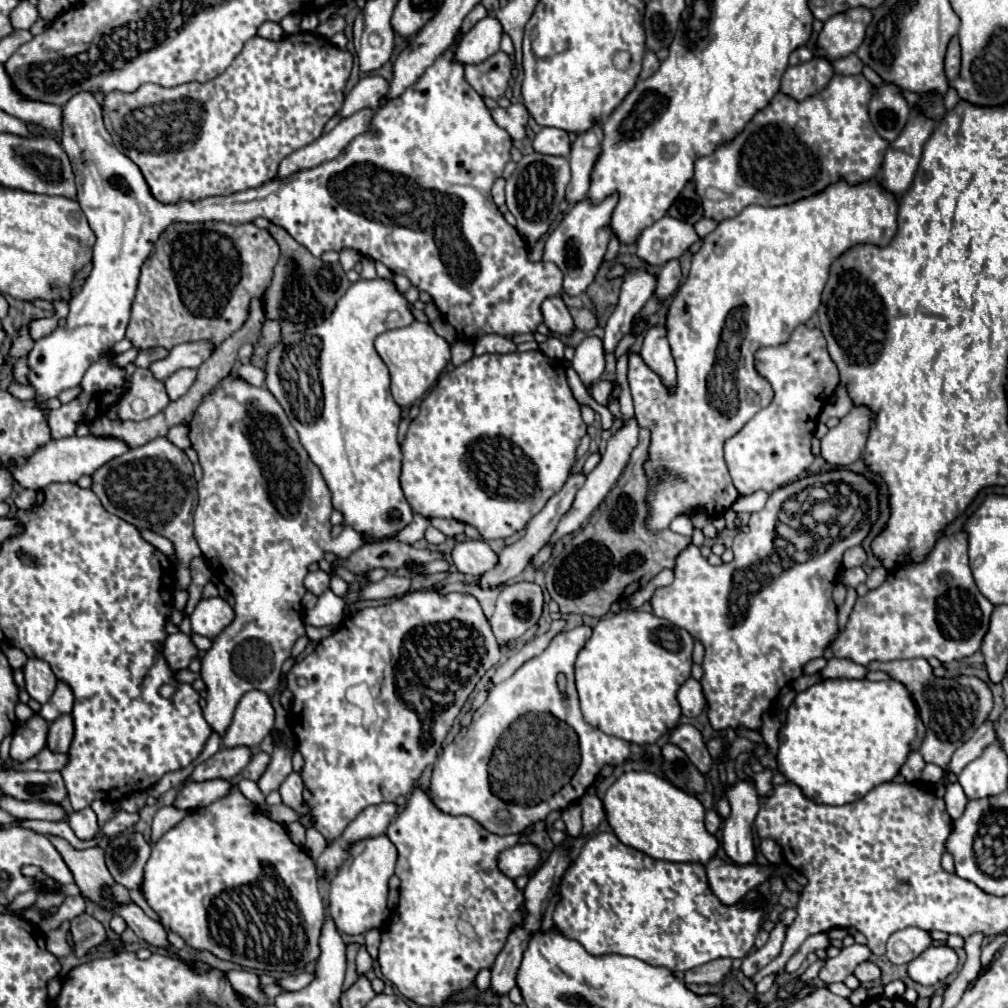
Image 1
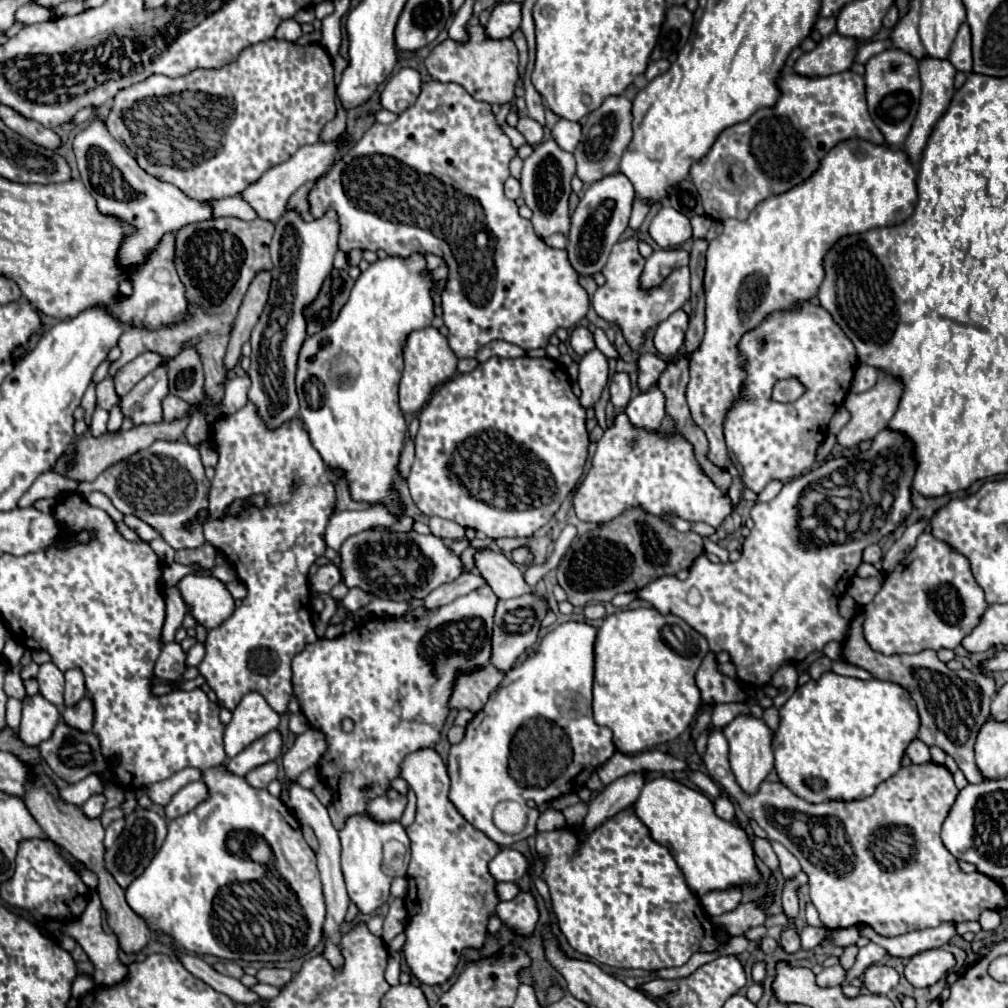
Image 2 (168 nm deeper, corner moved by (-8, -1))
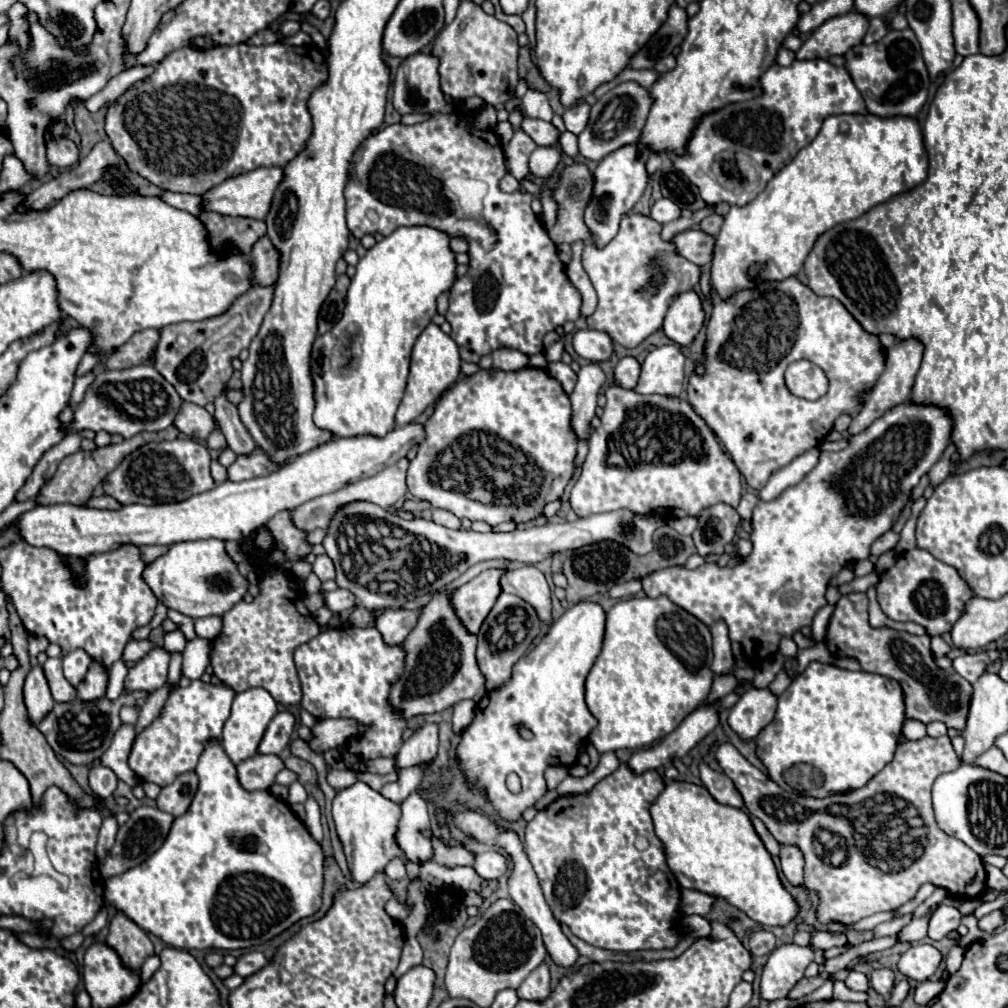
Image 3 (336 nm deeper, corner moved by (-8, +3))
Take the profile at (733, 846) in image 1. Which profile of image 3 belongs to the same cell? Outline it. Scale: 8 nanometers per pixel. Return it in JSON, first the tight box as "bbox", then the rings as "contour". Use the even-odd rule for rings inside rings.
{"bbox":[728,688,776,740],"contour":[[[748,688],[730,710],[728,724],[740,740],[754,740],[774,720],[776,696],[768,690]]]}

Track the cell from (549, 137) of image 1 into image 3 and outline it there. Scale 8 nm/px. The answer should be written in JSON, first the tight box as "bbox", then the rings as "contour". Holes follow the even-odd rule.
{"bbox":[562,102,590,136],"contour":[[[582,102],[582,104],[576,104],[576,106],[572,106],[572,108],[568,108],[568,110],[564,112],[564,116],[562,116],[566,130],[578,136],[578,134],[586,128],[588,114],[590,114],[590,106],[584,104],[584,102]]]}

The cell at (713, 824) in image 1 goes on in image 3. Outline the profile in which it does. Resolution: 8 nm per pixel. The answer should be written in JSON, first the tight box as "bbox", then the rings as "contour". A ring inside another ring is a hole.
{"bbox":[700,762,744,808],"contour":[[[700,762],[700,780],[704,782],[706,790],[714,796],[718,804],[732,806],[732,808],[744,808],[742,796],[736,792],[732,780],[726,774],[714,772],[708,768],[706,762]]]}

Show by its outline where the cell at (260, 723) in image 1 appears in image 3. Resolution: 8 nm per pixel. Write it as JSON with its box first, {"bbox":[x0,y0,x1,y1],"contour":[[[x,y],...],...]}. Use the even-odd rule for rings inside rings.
{"bbox":[222,688,278,764],"contour":[[[250,688],[250,690],[244,690],[234,696],[232,714],[226,720],[224,732],[222,732],[222,748],[226,750],[226,754],[230,756],[230,760],[234,764],[238,764],[246,758],[252,758],[256,754],[256,748],[264,736],[264,730],[268,728],[270,720],[276,716],[276,712],[278,712],[278,704],[264,688]]]}

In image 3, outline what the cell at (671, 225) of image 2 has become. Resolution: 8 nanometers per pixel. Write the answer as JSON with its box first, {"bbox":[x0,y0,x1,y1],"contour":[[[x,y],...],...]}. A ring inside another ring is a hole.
{"bbox":[650,198,680,224],"contour":[[[660,198],[654,202],[652,210],[650,210],[650,216],[658,222],[658,224],[668,224],[672,220],[678,220],[680,218],[680,208],[668,200],[668,198]]]}

